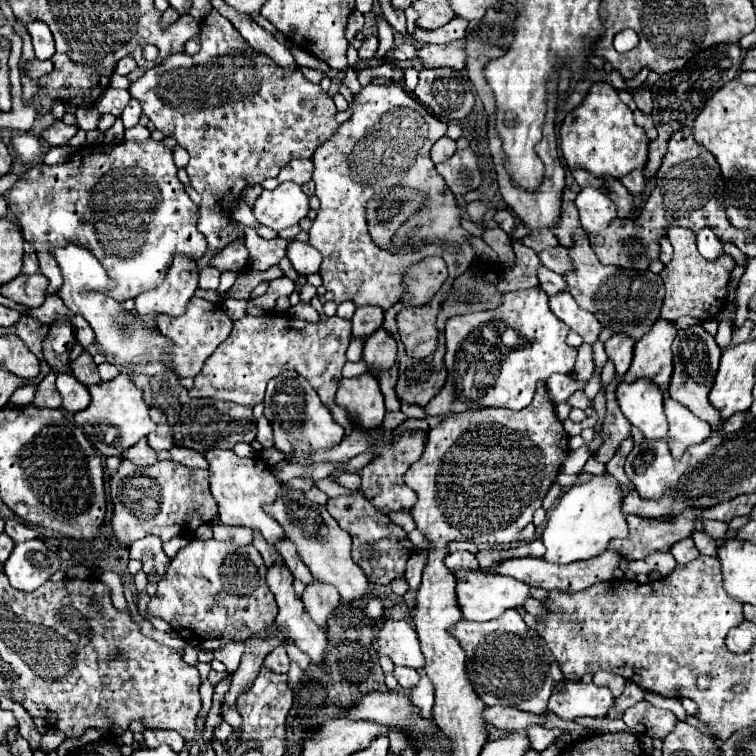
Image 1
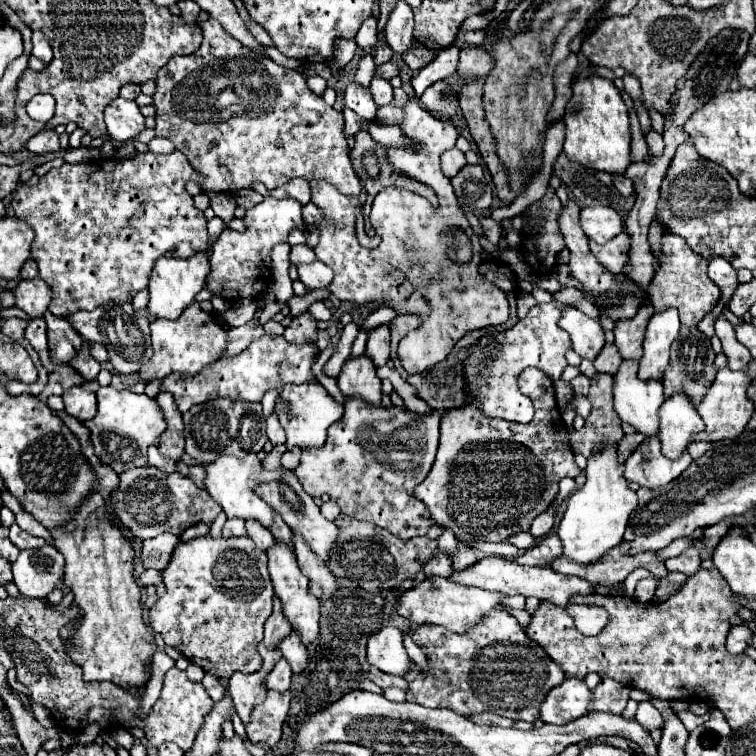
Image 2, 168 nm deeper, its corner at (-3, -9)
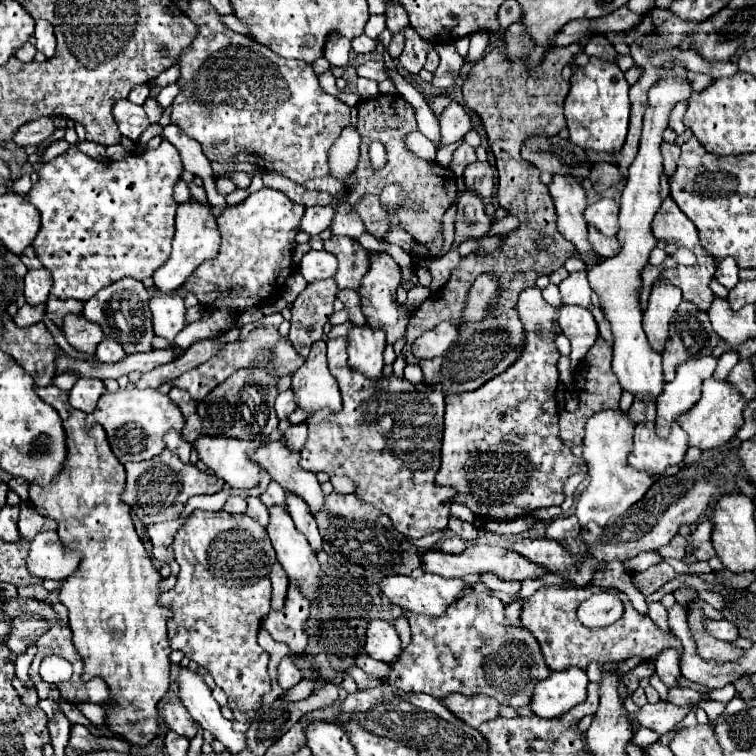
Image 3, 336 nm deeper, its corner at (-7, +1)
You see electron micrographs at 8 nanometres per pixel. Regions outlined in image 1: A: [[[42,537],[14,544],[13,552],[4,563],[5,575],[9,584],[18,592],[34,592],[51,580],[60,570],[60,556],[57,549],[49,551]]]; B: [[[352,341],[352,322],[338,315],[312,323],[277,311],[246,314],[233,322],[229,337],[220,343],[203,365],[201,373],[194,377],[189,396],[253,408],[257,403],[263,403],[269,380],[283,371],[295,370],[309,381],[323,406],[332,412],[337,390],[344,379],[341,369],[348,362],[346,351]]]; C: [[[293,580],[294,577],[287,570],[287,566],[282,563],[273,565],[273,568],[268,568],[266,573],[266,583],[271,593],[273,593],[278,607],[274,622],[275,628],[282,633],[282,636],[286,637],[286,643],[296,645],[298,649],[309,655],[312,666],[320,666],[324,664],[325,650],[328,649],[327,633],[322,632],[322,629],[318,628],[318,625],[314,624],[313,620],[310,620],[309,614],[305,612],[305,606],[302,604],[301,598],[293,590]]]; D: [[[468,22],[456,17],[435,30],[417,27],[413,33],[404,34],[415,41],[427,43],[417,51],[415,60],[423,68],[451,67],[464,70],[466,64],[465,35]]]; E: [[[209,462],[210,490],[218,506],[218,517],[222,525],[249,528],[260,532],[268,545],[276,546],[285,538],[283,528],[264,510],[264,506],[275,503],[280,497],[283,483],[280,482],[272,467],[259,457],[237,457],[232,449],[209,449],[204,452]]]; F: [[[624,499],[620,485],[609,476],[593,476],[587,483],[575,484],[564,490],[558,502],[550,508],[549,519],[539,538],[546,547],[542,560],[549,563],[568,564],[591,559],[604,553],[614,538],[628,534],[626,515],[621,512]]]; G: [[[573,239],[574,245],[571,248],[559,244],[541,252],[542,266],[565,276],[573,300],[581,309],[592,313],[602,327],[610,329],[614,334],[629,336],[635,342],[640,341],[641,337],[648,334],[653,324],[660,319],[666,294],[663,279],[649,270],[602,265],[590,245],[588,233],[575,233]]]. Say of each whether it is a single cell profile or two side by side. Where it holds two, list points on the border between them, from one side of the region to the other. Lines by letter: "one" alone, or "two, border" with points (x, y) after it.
A: one
B: one
C: one
D: two, border (463, 38), (456, 38), (444, 43), (427, 44)
E: one
F: one
G: two, border (569, 248), (569, 255), (575, 267), (572, 272), (565, 276)

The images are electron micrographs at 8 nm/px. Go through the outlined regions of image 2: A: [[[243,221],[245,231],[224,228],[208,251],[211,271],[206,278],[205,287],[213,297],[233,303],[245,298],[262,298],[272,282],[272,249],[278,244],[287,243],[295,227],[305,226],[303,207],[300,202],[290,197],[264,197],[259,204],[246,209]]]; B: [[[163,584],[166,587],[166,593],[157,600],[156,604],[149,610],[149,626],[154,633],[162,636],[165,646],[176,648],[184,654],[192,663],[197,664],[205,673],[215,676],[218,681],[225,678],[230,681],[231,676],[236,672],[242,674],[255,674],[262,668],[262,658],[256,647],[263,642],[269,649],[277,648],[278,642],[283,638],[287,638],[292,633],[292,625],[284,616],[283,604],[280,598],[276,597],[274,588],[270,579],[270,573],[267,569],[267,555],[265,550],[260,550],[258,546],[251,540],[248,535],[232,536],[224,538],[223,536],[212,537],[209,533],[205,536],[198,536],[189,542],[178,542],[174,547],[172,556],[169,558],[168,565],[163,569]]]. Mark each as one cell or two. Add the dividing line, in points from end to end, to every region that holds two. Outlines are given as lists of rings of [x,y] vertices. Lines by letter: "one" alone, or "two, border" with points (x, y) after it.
A: one
B: two, border (275, 595), (272, 598), (272, 611), (263, 625), (263, 641)

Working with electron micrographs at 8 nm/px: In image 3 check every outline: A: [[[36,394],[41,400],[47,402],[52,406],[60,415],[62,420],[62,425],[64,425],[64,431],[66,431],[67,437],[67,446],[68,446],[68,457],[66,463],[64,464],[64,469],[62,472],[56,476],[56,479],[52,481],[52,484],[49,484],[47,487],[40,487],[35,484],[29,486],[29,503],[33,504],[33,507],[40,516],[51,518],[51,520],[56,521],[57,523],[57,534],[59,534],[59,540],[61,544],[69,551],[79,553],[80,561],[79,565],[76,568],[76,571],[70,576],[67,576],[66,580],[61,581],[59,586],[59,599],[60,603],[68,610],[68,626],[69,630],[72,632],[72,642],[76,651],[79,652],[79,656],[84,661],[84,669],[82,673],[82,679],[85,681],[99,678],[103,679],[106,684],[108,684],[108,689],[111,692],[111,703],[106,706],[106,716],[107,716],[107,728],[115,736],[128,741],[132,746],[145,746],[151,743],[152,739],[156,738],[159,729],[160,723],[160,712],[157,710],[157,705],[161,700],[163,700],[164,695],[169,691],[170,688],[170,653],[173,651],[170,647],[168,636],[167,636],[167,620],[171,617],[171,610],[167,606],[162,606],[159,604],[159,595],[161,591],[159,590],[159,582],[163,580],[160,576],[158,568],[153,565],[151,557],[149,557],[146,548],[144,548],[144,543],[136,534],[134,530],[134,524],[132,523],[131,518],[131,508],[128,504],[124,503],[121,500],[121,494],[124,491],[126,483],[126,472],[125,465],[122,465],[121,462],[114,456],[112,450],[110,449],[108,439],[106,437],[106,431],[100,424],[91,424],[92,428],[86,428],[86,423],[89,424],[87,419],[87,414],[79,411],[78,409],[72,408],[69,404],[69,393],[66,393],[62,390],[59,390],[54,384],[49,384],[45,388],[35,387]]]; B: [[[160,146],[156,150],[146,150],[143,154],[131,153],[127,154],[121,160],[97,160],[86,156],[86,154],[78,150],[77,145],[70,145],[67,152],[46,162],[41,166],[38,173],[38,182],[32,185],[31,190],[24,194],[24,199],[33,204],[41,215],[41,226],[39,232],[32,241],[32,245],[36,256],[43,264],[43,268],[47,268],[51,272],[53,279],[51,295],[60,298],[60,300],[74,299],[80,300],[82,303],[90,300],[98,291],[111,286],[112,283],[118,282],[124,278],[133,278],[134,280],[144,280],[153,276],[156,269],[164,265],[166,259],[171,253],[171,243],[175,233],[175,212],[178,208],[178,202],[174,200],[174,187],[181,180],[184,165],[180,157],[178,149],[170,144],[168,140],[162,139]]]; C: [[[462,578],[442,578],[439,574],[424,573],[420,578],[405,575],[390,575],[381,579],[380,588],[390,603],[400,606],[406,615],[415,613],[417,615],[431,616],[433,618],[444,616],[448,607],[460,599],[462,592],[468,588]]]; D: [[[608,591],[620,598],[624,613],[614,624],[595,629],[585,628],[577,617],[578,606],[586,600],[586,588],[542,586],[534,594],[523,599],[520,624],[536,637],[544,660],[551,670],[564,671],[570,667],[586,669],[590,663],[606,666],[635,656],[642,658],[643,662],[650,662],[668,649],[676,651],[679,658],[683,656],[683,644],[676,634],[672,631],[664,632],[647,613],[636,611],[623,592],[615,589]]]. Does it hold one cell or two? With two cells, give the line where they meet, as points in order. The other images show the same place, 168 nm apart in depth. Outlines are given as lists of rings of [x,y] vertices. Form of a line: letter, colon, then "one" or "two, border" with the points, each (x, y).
A: one
B: one
C: one
D: one

